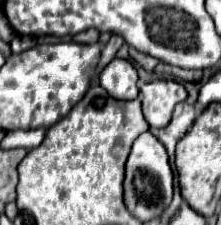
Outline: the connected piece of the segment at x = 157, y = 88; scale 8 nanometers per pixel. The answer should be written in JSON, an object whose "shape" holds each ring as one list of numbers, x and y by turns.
{"shape":[[160,79,160,81,150,81,146,85,140,87,140,95,144,91,144,117,148,121,150,127,166,127,170,123,170,117,172,117,172,111,174,111,174,105,184,101,186,99,186,89,182,83,178,81,166,81,166,79]]}

